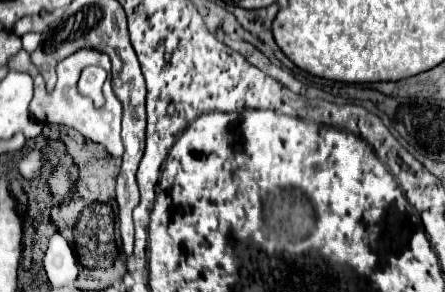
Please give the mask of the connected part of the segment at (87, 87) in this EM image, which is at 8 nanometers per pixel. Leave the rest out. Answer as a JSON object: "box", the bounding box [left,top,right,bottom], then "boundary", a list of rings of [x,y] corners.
{"box":[79,66,107,108],"boundary":[[[89,66],[81,72],[81,80],[79,80],[79,94],[89,96],[97,108],[101,108],[105,104],[103,98],[103,82],[107,80],[107,72],[99,66]]]}

